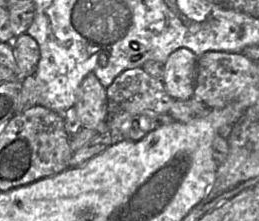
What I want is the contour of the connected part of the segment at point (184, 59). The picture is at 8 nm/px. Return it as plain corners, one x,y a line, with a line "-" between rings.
181,47
164,62
162,82
166,92
177,100
189,100
194,94
197,56

